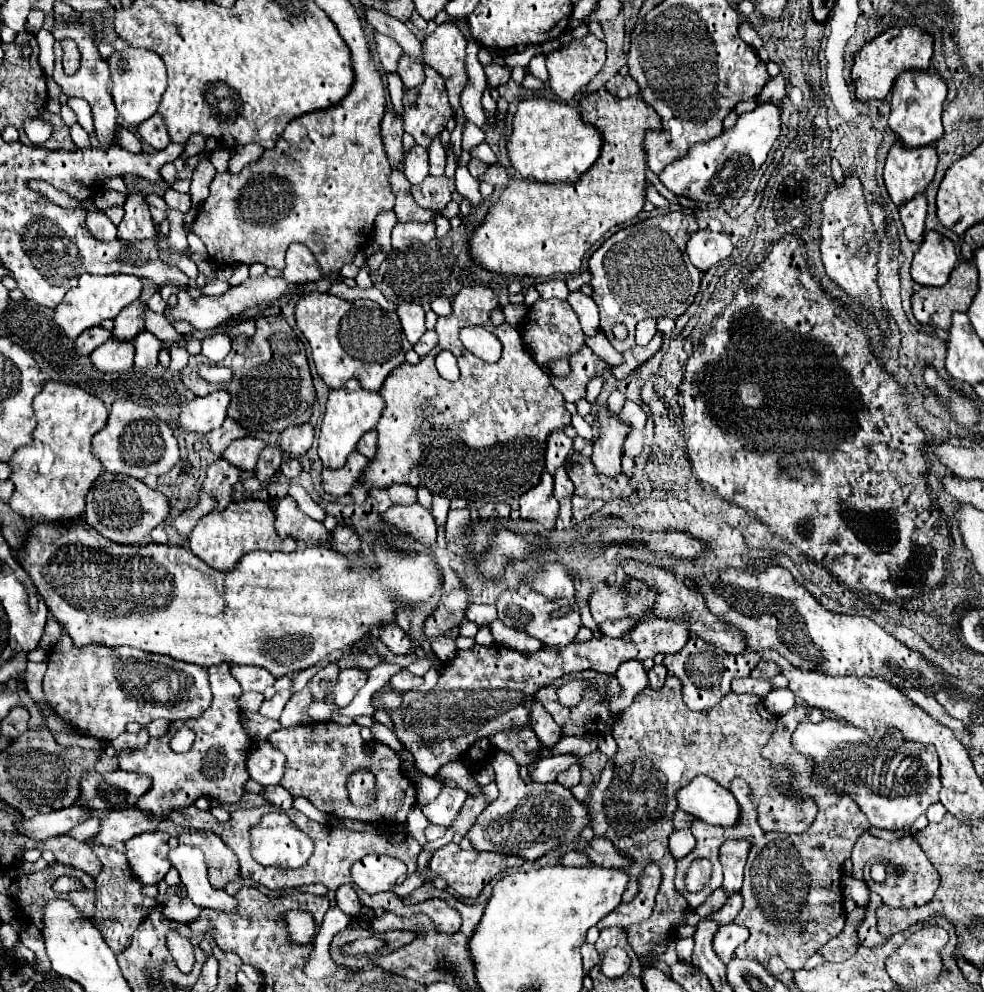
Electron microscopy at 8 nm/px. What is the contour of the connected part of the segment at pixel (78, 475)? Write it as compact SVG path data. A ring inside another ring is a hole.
M57 381L45 383L43 391L33 399L33 409L37 417L33 441L17 449L9 461L9 479L15 485L9 507L29 523L73 523L83 517L85 495L103 469L93 459L91 439L105 427L107 409L87 391Z

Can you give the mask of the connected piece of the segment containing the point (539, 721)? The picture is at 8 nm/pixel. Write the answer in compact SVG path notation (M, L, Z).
M535 703L533 709L531 709L531 727L535 731L535 735L539 737L541 745L545 747L553 747L561 737L563 737L563 731L561 727L553 721L553 717L545 711L545 707L541 703Z

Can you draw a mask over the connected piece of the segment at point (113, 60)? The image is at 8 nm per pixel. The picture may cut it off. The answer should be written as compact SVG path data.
M125 49L125 51L113 53L107 59L107 65L111 69L111 81L113 81L111 95L119 115L129 125L139 125L147 121L151 115L155 115L161 95L167 89L167 71L165 71L163 59L149 49Z

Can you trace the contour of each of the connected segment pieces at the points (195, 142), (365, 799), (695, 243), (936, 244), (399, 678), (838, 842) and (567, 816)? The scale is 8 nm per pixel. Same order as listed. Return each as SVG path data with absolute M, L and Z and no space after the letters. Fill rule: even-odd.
M193 135L193 137L187 141L185 151L181 153L181 159L189 159L189 157L193 157L193 155L199 155L199 153L203 151L203 147L205 147L205 137L203 137L203 135Z
M359 771L355 775L351 775L349 783L347 783L347 791L349 797L353 801L353 805L369 805L375 801L375 777L369 771Z
M709 229L695 231L687 241L687 255L691 263L701 271L707 271L719 261L727 259L731 251L733 251L731 239L725 233L713 233Z
M927 231L919 251L913 257L911 277L919 285L941 287L947 283L953 267L957 265L955 245L937 231Z
M403 669L403 671L399 671L397 675L393 675L391 677L391 687L393 689L401 689L401 691L409 691L409 689L413 689L413 687L417 687L417 685L421 685L423 683L423 677L417 677L417 675L413 675L413 673L409 673L407 669Z
M795 703L785 715L777 719L777 731L773 733L773 739L763 747L763 757L770 761L783 759L795 773L795 782L788 789L789 794L799 799L812 799L817 801L819 813L815 821L811 823L809 831L805 835L789 835L787 833L767 833L757 823L757 813L753 811L753 805L749 801L749 785L743 779L733 779L731 792L737 798L741 807L741 823L737 827L713 827L701 819L693 819L691 833L697 841L695 849L685 855L685 859L677 861L677 875L675 875L675 887L677 891L687 899L687 903L697 909L711 891L719 885L719 847L725 839L749 839L753 843L747 865L745 865L745 881L741 887L743 897L743 909L735 917L737 925L743 925L751 931L751 937L737 947L735 955L741 959L753 959L765 965L771 957L781 957L791 971L797 971L805 965L805 961L817 953L821 945L825 945L829 939L837 937L845 927L845 909L843 909L843 893L841 893L841 869L843 863L851 857L851 849L857 841L857 837L869 827L867 817L863 811L849 799L849 795L839 795L827 785L821 785L815 781L815 775L807 771L809 763L805 755L797 755L793 751L791 733L793 727L801 721L825 721L825 719L837 719L837 715L829 715L829 711L817 711L817 707L805 707L805 703ZM707 857L711 861L711 877L703 885L701 891L689 893L683 885L685 873L691 865L691 861ZM801 927L807 927L805 933L801 933Z
M503 751L495 753L491 765L497 773L495 783L499 787L499 797L487 805L475 825L465 833L475 851L507 853L535 861L557 845L579 841L583 827L591 821L587 807L579 803L569 789L559 783L525 783L517 763Z

